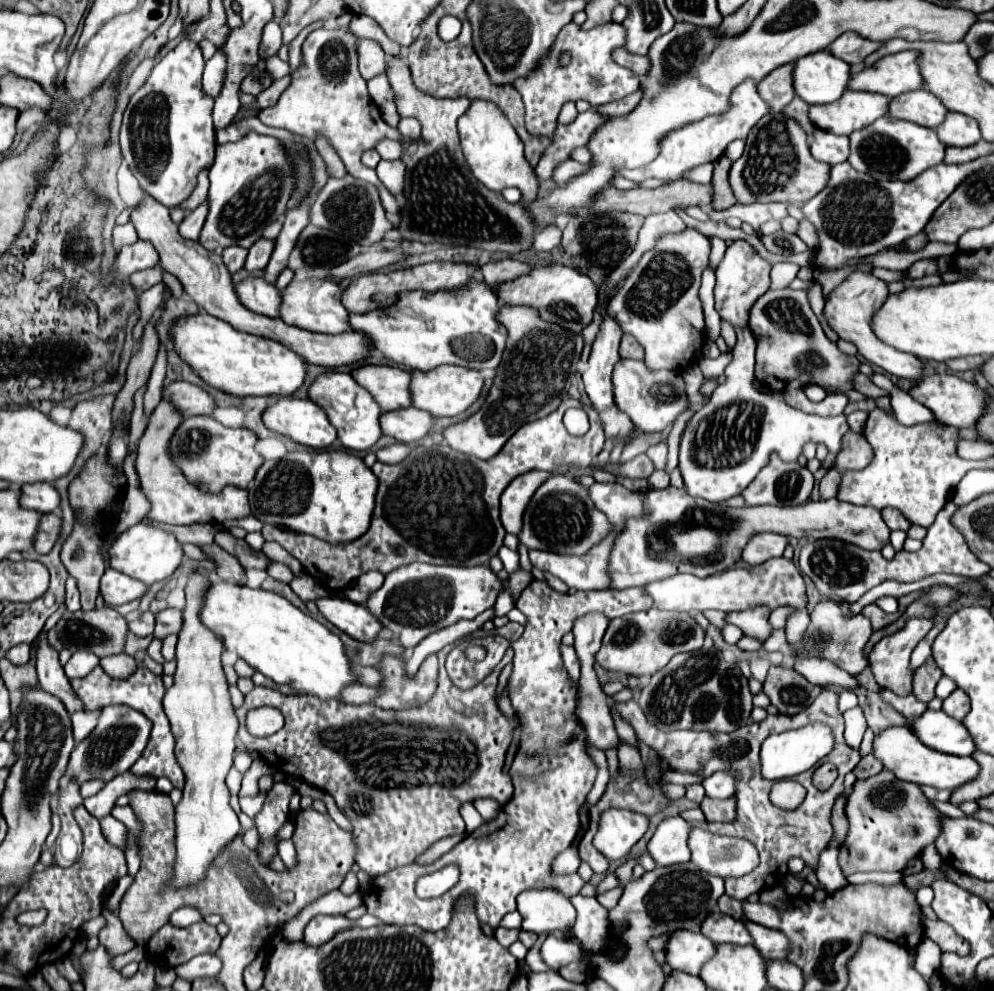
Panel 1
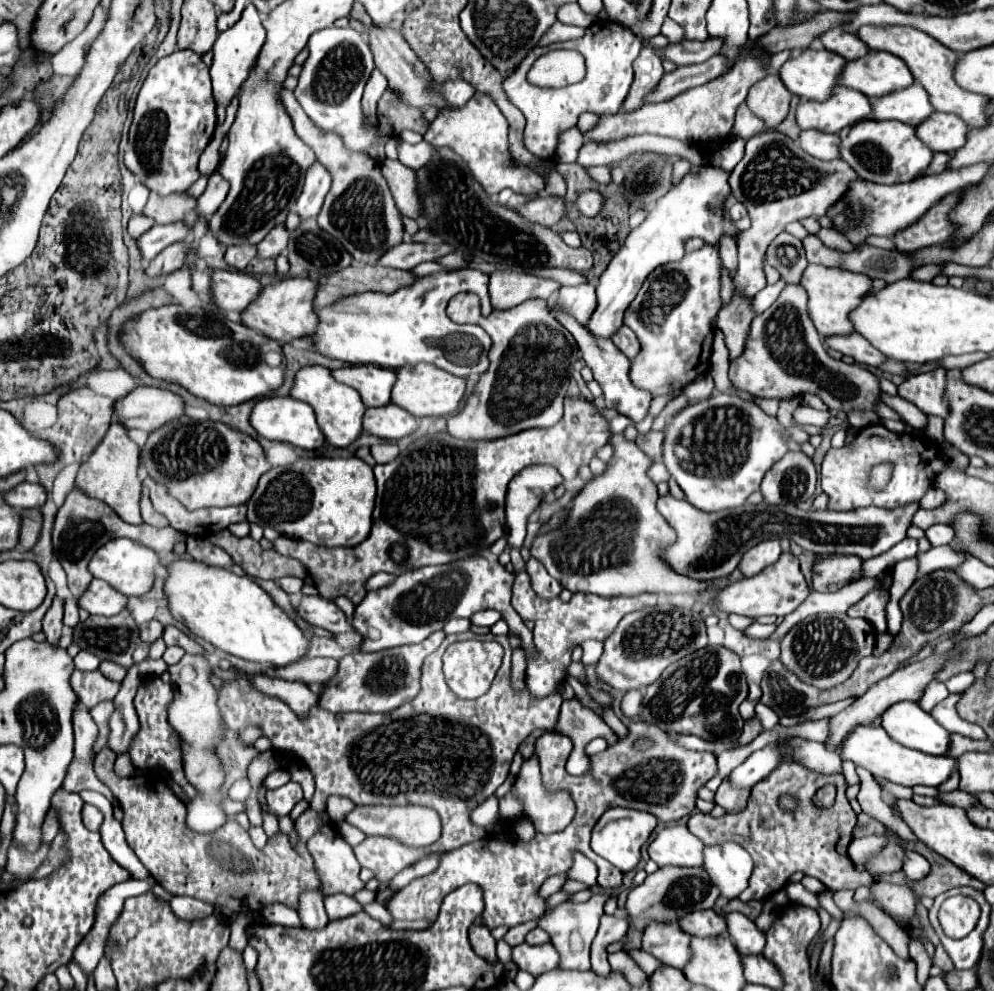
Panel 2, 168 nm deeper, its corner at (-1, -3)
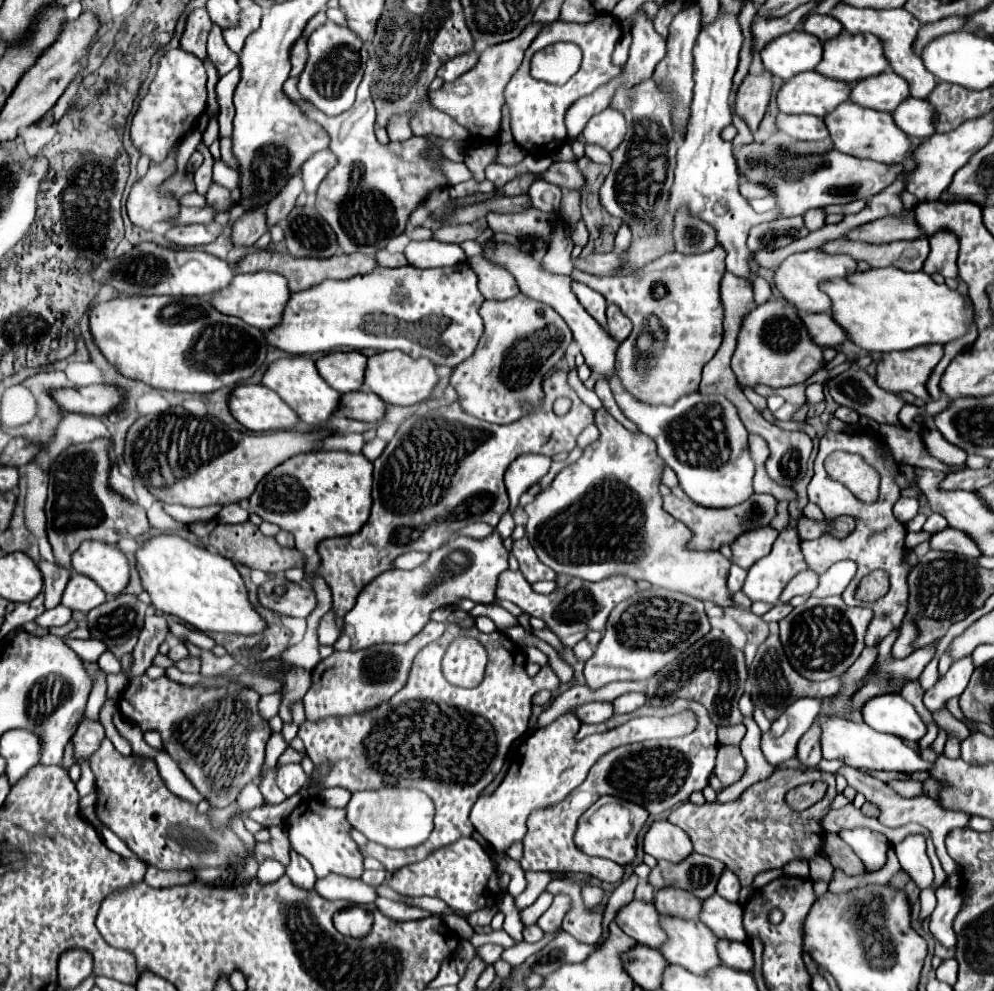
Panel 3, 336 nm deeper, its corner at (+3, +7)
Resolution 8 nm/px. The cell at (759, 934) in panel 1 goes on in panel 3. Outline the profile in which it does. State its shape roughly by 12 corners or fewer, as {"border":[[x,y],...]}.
{"border":[[713,895],[699,919],[721,939],[747,941],[743,907]]}

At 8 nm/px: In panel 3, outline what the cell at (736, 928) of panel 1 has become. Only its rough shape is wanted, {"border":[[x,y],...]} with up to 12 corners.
{"border":[[667,887],[655,893],[661,915],[699,919],[701,899]]}

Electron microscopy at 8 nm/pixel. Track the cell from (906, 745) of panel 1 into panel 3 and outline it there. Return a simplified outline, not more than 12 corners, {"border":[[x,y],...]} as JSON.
{"border":[[823,721],[825,759],[855,769],[931,771],[919,749],[865,721]]}

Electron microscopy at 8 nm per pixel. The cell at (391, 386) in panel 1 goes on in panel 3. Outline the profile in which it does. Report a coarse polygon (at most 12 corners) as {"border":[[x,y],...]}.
{"border":[[329,353],[317,369],[339,393],[365,385],[367,357]]}

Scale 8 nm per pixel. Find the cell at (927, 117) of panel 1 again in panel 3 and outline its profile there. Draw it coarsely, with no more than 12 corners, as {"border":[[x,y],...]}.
{"border":[[897,73],[863,79],[853,103],[893,113],[909,83]]}

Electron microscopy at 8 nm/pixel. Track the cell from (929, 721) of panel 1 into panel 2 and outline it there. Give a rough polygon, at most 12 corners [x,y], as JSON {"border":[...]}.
{"border":[[913,701],[891,705],[881,727],[893,741],[945,755],[949,731]]}

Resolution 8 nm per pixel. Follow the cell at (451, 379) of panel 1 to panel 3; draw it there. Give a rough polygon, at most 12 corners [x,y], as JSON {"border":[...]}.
{"border":[[385,351],[367,361],[367,389],[389,405],[431,399],[437,365]]}

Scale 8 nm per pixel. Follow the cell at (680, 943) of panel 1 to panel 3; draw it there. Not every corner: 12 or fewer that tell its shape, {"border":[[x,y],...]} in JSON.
{"border":[[631,901],[617,919],[639,945],[661,949],[667,933],[653,903]]}

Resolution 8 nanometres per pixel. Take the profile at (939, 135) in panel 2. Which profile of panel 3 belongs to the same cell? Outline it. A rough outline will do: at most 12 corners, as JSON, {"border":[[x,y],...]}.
{"border":[[911,97],[891,115],[911,137],[935,133],[929,101]]}

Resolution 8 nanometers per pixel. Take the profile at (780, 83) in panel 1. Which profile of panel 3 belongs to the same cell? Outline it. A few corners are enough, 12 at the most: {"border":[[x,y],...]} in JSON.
{"border":[[747,75],[737,91],[737,113],[755,131],[769,107],[773,81]]}

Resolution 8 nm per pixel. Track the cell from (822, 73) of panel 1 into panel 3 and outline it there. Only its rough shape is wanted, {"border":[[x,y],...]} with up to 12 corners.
{"border":[[805,31],[781,35],[763,49],[771,75],[815,71],[823,43]]}

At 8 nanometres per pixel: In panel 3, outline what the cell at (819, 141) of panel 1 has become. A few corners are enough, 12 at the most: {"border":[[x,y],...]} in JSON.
{"border":[[777,115],[777,127],[797,141],[823,141],[829,131],[813,115]]}

